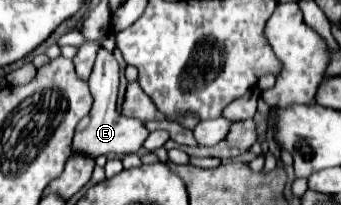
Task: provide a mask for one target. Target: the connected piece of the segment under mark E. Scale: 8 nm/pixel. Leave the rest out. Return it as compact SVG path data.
M99 50L99 56L95 60L91 78L89 78L89 88L93 94L93 108L89 112L89 116L85 116L79 122L79 128L75 130L73 136L73 144L71 150L73 154L83 154L83 156L103 156L103 154L133 154L139 152L145 138L149 136L149 130L143 126L141 120L137 118L125 118L117 112L116 101L118 96L120 81L120 70L113 52L107 50Z

